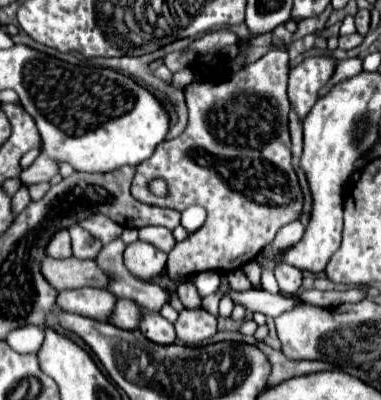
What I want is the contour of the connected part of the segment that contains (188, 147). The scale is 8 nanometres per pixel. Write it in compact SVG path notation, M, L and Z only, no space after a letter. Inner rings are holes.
M280 48L270 50L258 62L244 66L238 72L222 76L218 80L196 80L186 88L186 104L190 120L186 130L174 138L158 144L156 152L138 164L132 182L132 196L144 204L186 210L198 204L208 210L206 224L192 232L184 242L178 242L168 254L166 276L174 282L186 280L206 270L236 270L244 262L254 260L260 250L270 244L280 226L290 224L302 214L302 192L296 170L292 166L292 144L288 132L288 68L286 58L280 58ZM154 178L164 178L168 184L168 196L160 198L148 190Z

